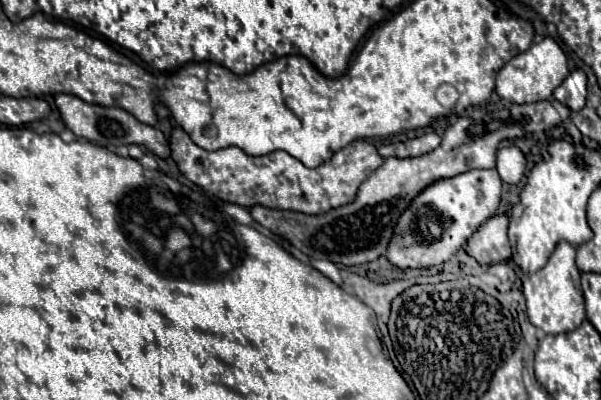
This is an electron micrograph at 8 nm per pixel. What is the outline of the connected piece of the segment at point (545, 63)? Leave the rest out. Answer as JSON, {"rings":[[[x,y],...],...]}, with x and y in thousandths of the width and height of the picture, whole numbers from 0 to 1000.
{"rings":[[[903,93],[903,103],[887,108],[877,128],[857,138],[827,183],[827,238],[847,258],[890,258],[917,248],[923,218],[943,193],[943,143],[920,93]]]}

